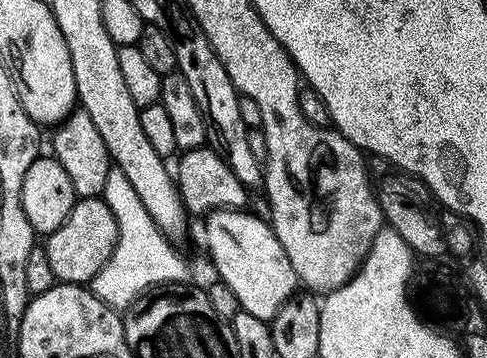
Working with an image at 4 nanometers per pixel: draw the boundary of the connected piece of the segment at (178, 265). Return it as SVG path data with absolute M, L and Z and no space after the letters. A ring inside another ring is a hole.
M137 200L130 201L121 203L117 206L117 210L119 213L119 246L123 248L127 246L131 254L116 252L104 264L101 272L97 272L97 276L89 283L95 295L112 308L130 307L136 299L148 293L146 290L150 286L155 286L158 282L175 282L187 270L182 256L171 247L174 245L163 237L162 232L156 230L155 223L143 213L141 203ZM142 238L144 242L139 242Z

